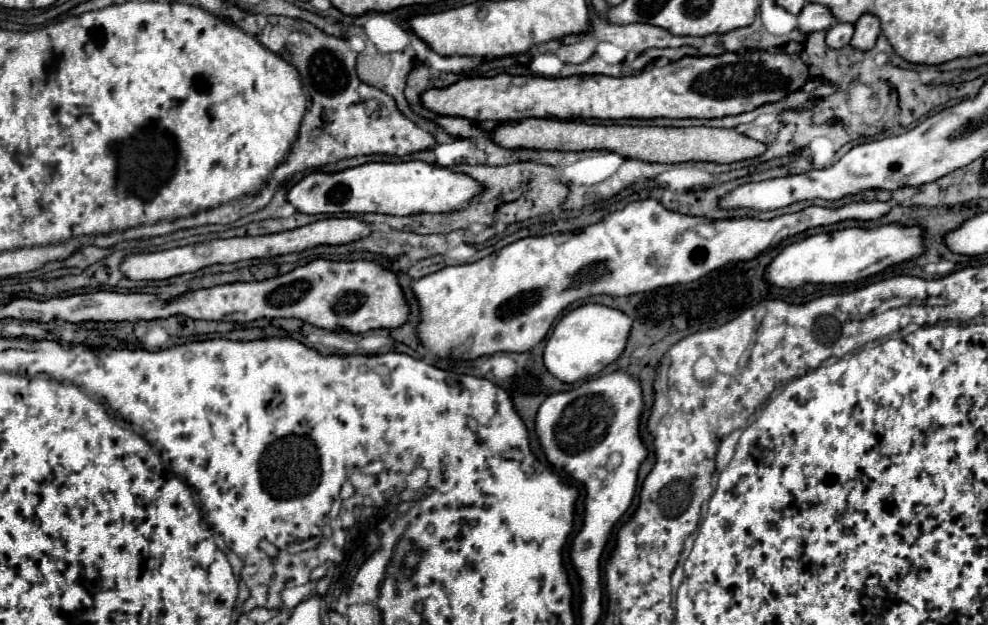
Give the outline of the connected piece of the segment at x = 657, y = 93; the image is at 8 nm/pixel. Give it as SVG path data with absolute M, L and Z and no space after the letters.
M743 51L723 53L717 57L683 57L668 62L665 67L645 67L637 75L629 77L603 77L603 75L579 75L579 77L537 77L537 75L495 75L495 77L465 77L449 87L431 87L421 95L421 103L437 113L463 117L469 121L521 121L525 117L547 117L547 119L655 119L655 118L699 118L713 119L725 115L739 115L753 111L765 103L779 101L793 91L799 91L809 79L809 69L799 55L791 57L785 53L771 51Z

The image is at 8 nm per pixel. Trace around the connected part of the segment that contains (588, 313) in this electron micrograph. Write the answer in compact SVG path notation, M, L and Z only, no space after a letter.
M601 303L579 305L567 315L563 315L555 325L553 335L549 337L543 353L545 367L549 369L551 375L561 379L563 383L575 383L579 379L597 375L601 373L601 369L617 361L619 355L625 351L631 329L633 329L633 319L619 309Z

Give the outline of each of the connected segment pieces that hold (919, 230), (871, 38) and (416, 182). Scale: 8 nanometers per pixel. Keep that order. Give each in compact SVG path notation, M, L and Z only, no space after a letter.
M887 223L875 229L847 227L831 233L817 233L787 245L767 267L765 279L777 287L799 287L803 283L849 283L883 269L911 261L925 253L925 231L921 225Z
M863 15L855 23L855 33L851 39L851 47L859 51L869 51L875 47L875 41L879 37L879 19L875 15Z
M423 161L399 163L365 163L337 173L313 171L305 175L287 191L287 201L307 215L317 213L387 213L387 215L413 215L413 213L445 213L459 209L479 193L477 181L467 175L453 173Z

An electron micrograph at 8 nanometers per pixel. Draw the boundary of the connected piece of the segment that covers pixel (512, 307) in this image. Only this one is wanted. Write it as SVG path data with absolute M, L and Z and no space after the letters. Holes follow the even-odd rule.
M657 199L633 201L627 207L605 215L601 221L573 233L551 233L543 237L525 237L519 239L501 251L487 255L475 263L445 267L437 273L425 275L413 283L413 293L421 307L419 337L423 345L435 351L439 357L455 359L477 359L481 355L491 355L497 351L505 353L523 353L541 343L553 321L561 311L585 297L591 295L631 295L653 291L657 287L691 283L707 275L713 269L719 269L731 261L749 261L759 257L769 247L775 247L781 239L803 233L811 227L831 225L845 219L871 221L887 215L891 211L891 201L853 201L839 209L827 207L807 207L799 213L785 213L775 219L763 221L755 217L733 217L711 221L707 217L681 215L677 211L665 209ZM701 229L713 229L711 237L701 235Z

